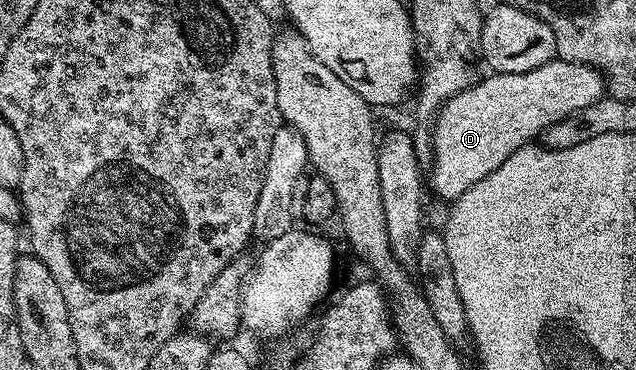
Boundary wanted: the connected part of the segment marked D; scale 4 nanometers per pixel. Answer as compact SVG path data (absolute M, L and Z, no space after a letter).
M555 60L540 68L532 68L532 72L516 72L515 74L496 74L493 72L479 77L474 86L468 87L443 102L436 112L432 127L432 161L429 163L430 186L442 198L453 200L464 196L476 180L484 180L488 172L496 172L512 152L521 146L533 143L556 120L564 120L572 112L580 112L597 98L603 97L604 79L592 66L582 66L579 62Z

